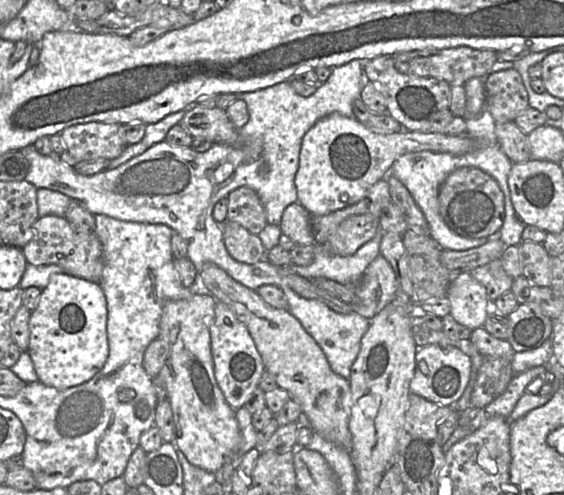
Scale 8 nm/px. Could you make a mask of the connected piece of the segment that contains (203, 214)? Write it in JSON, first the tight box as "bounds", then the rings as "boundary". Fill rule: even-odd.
{"bounds":[20,60,365,278],"boundary":[[[352,60],[333,68],[326,82],[308,97],[297,95],[289,82],[281,82],[254,92],[237,94],[237,97],[246,103],[249,114],[248,122],[239,129],[239,147],[213,144],[208,151],[199,153],[191,147],[172,146],[162,141],[115,169],[85,176],[77,173],[74,167],[62,162],[56,155],[41,155],[33,145],[29,145],[20,150],[30,165],[25,180],[37,189],[47,188],[60,192],[72,200],[81,201],[93,215],[106,215],[126,222],[168,226],[186,241],[188,258],[195,265],[197,273],[200,273],[205,263],[211,262],[224,270],[231,278],[233,273],[240,276],[244,275],[244,272],[256,274],[257,277],[266,276],[269,271],[286,268],[275,267],[266,259],[256,264],[245,264],[234,260],[224,245],[222,224],[218,224],[213,218],[213,208],[220,199],[227,198],[229,193],[237,188],[249,187],[257,193],[263,203],[267,223],[280,226],[285,208],[298,202],[295,175],[299,167],[303,136],[318,120],[332,113],[353,117],[353,102],[360,98],[365,82],[363,66],[362,61]]]}

